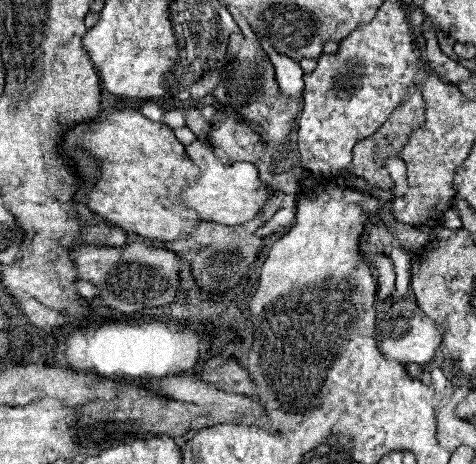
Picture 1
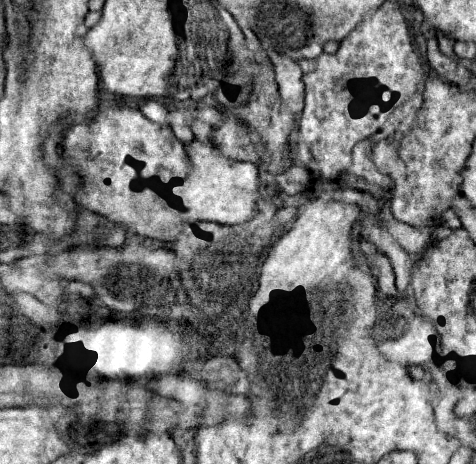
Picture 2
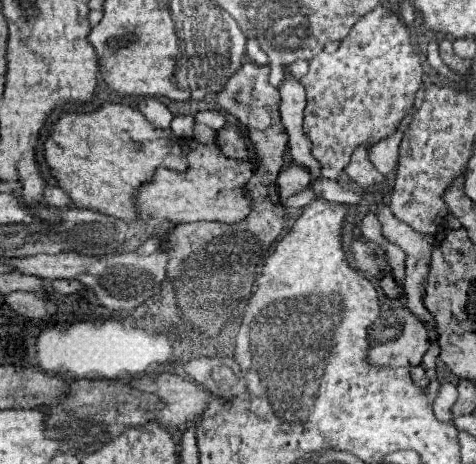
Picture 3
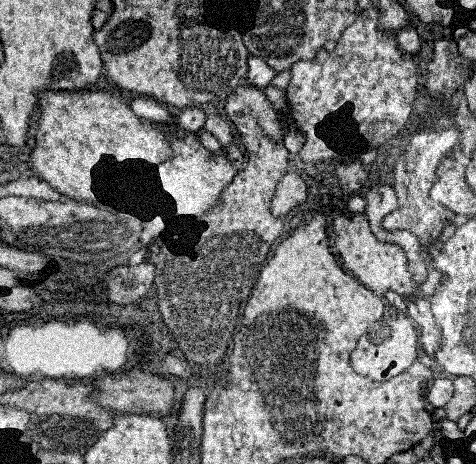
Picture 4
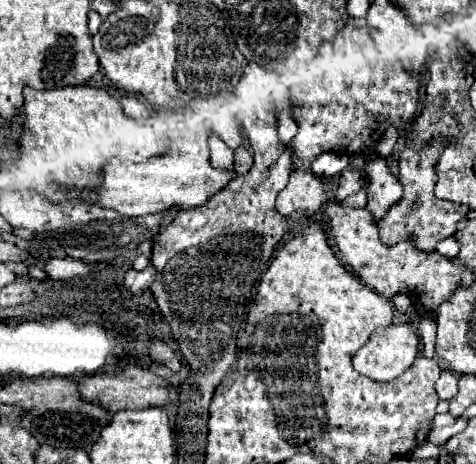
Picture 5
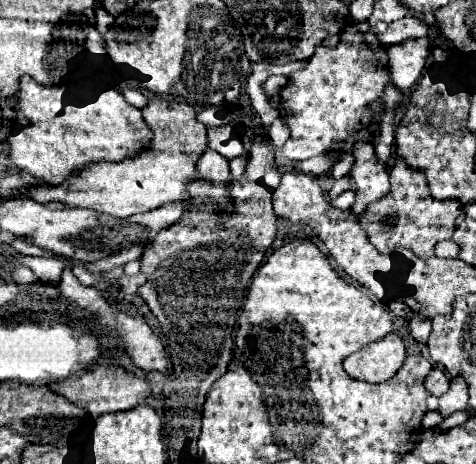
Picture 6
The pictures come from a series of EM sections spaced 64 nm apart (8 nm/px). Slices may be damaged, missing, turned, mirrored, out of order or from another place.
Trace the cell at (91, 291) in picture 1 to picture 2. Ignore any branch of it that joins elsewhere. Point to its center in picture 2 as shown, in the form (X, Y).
(80, 289)

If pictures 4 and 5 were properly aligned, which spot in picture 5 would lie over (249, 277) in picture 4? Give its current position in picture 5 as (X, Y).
(255, 275)

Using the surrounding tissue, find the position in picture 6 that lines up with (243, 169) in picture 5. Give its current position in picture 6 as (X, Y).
(237, 171)

